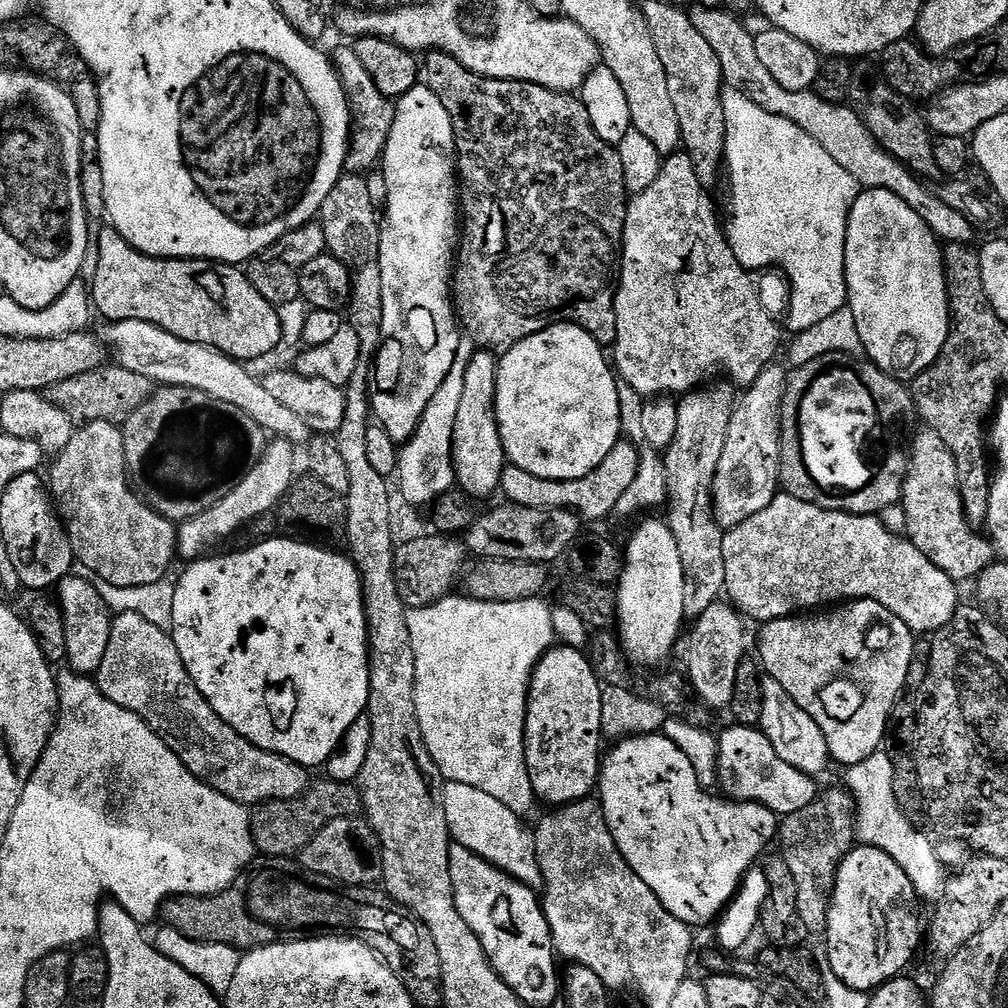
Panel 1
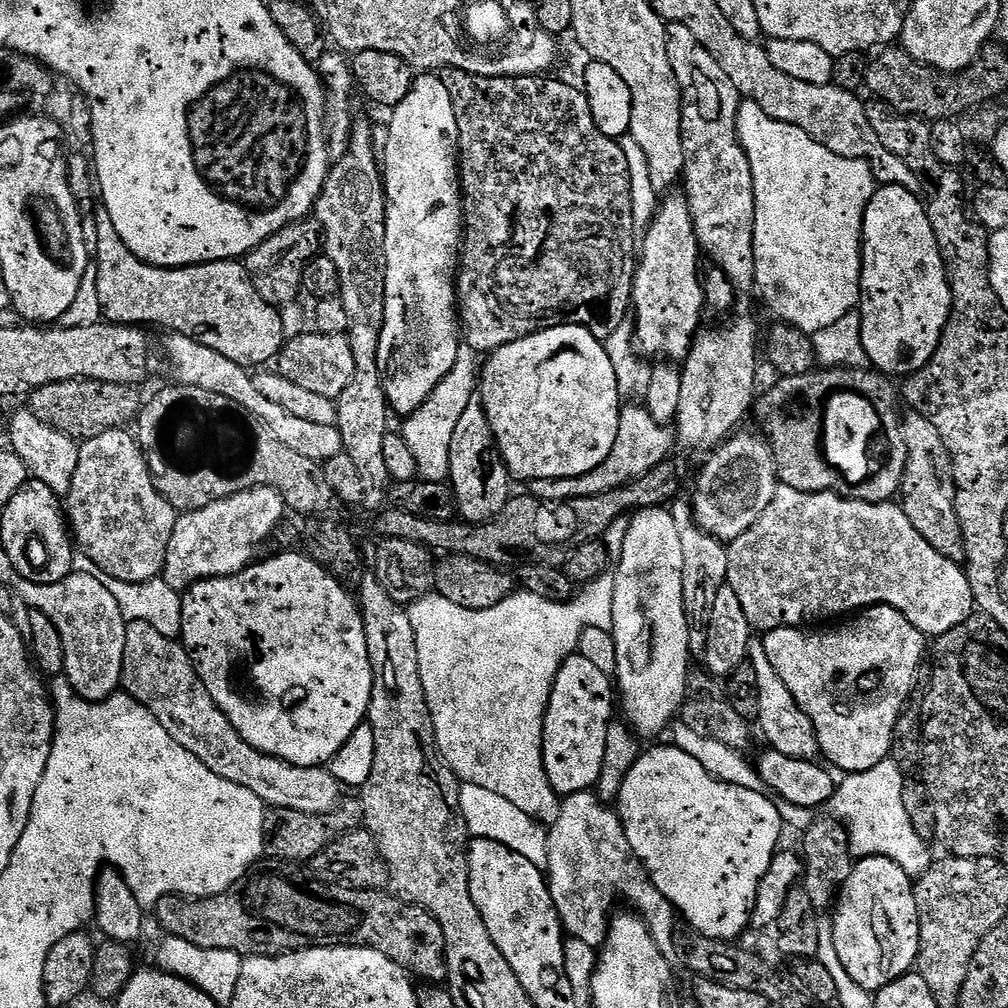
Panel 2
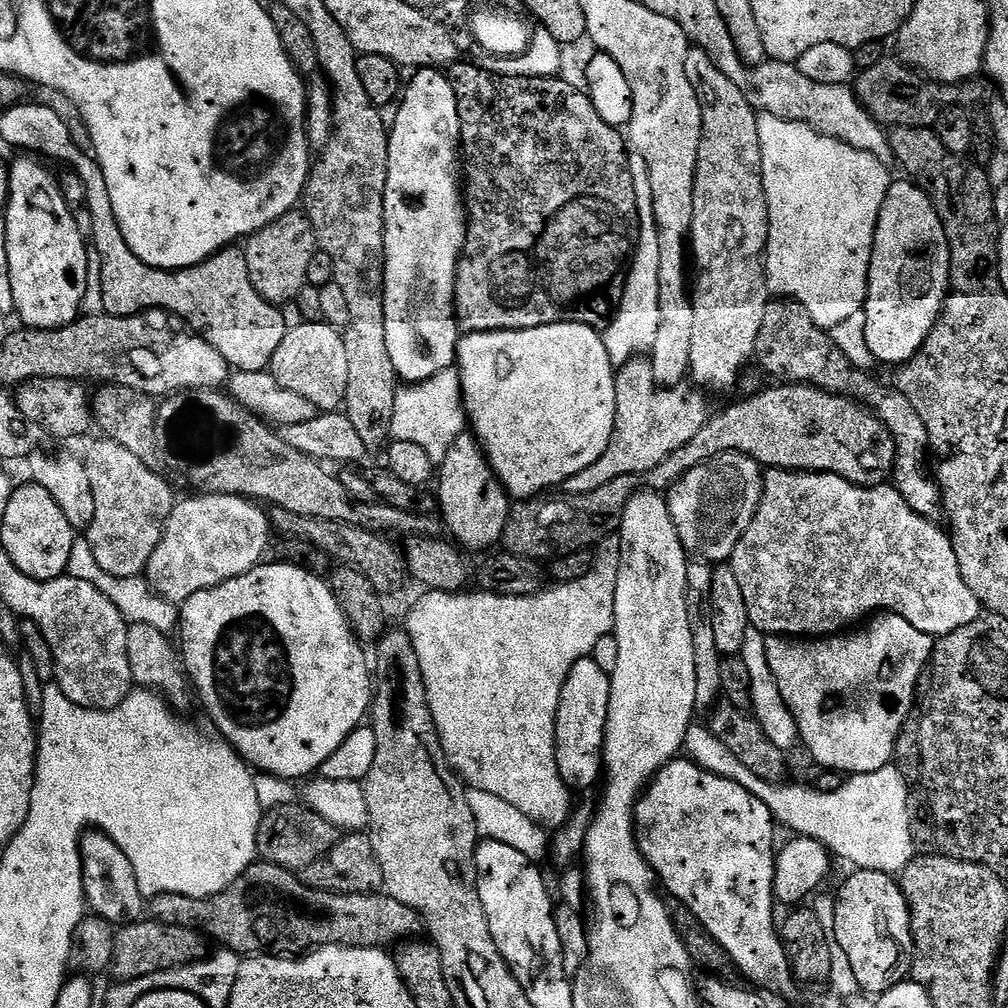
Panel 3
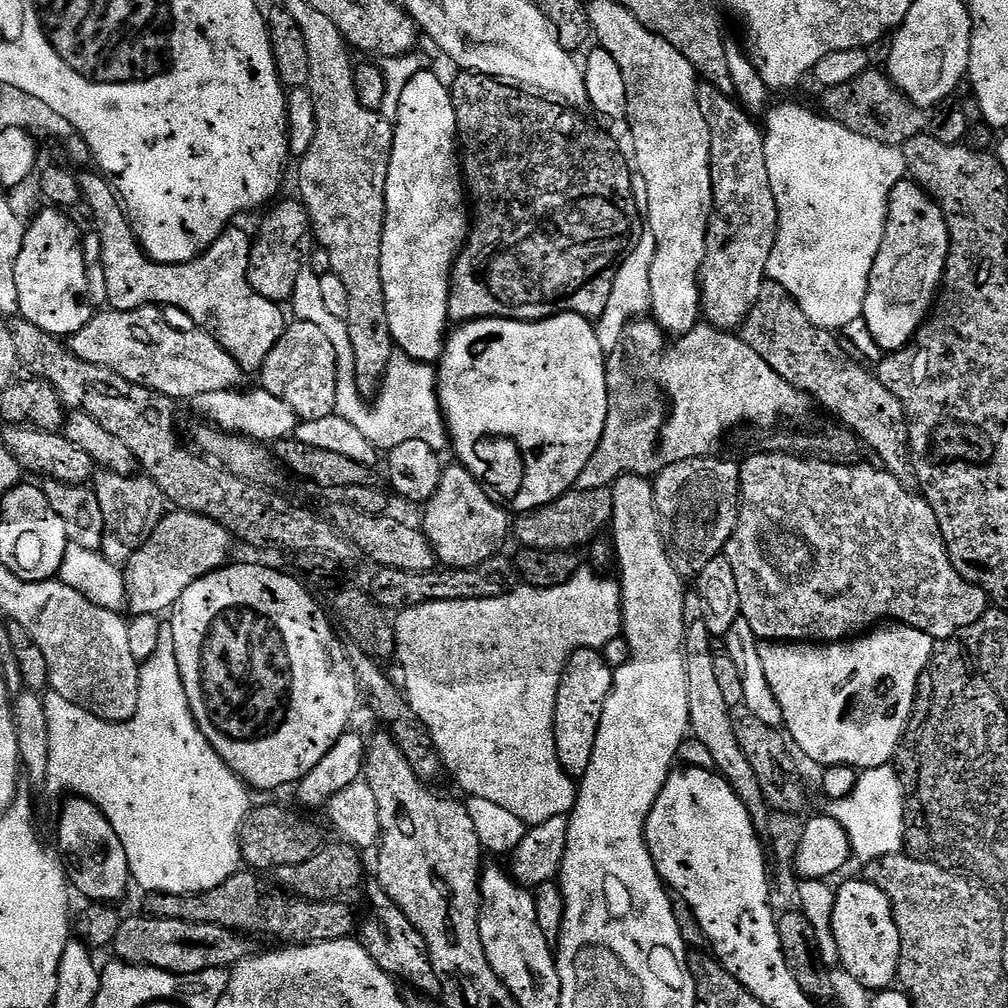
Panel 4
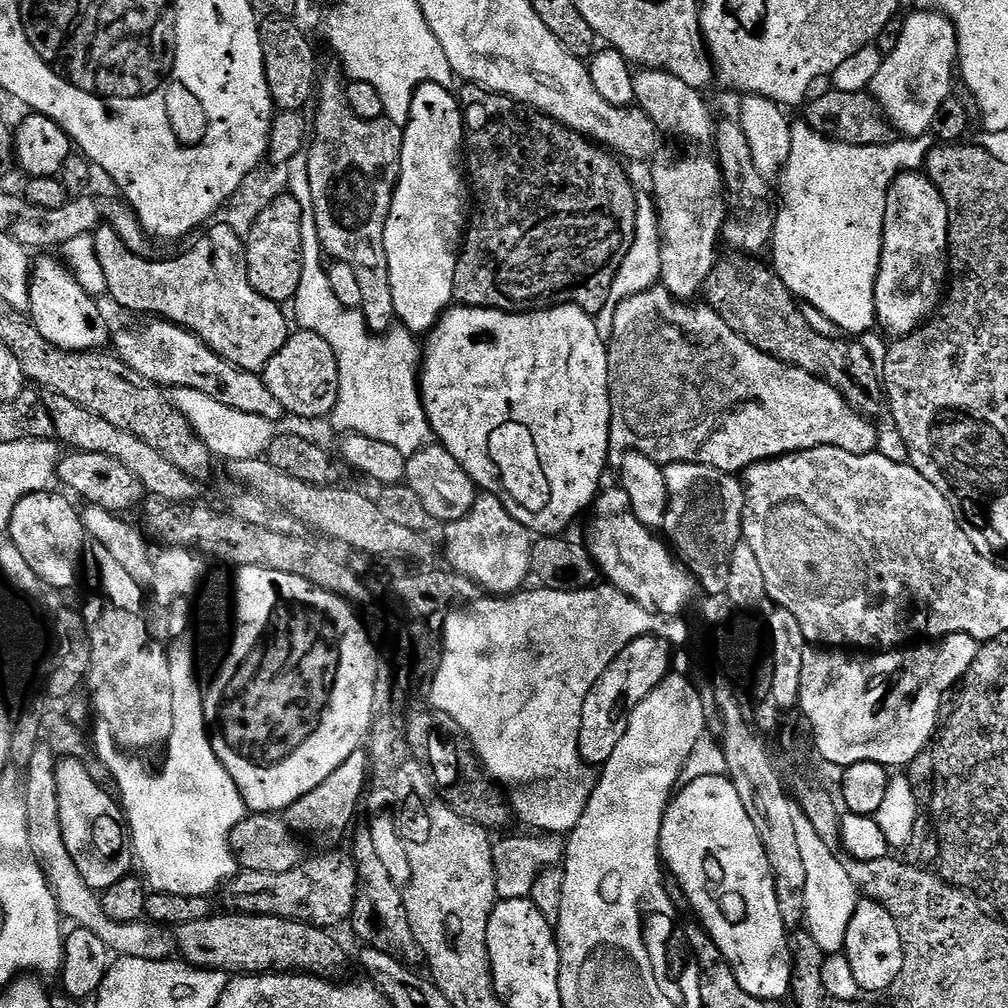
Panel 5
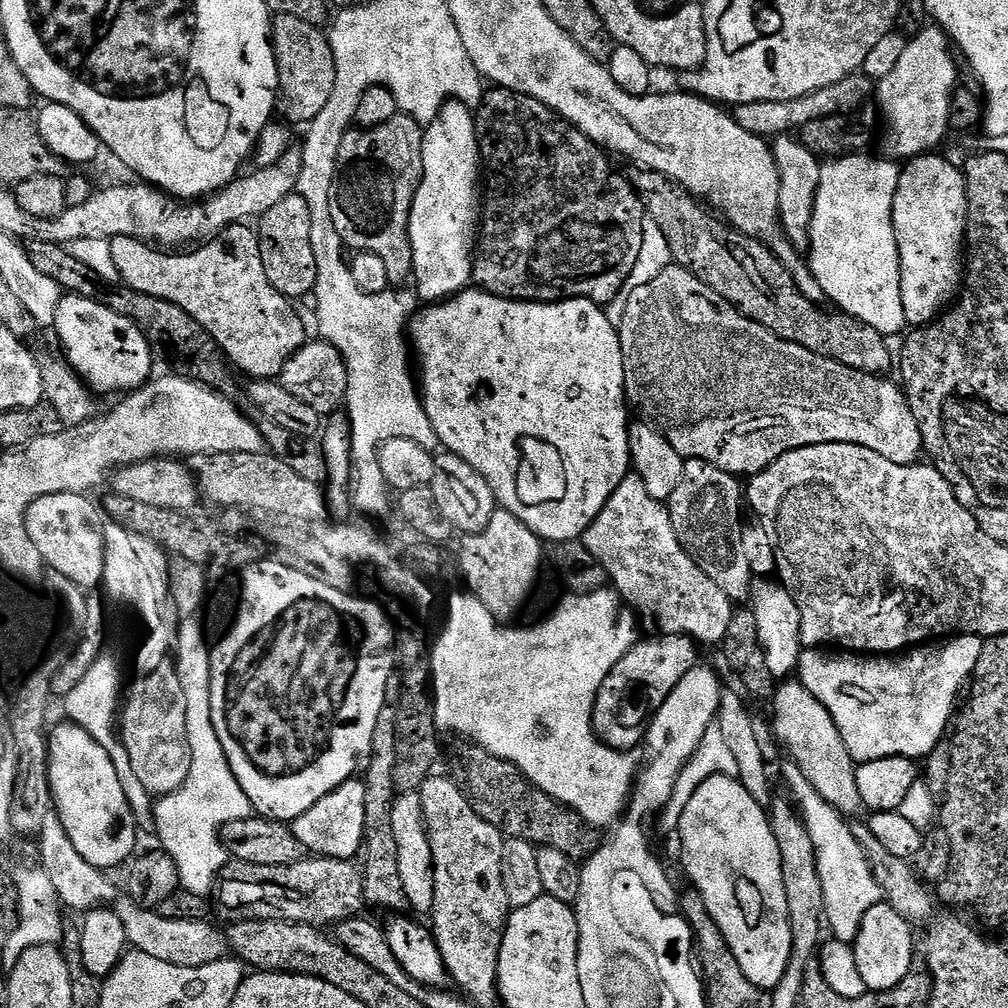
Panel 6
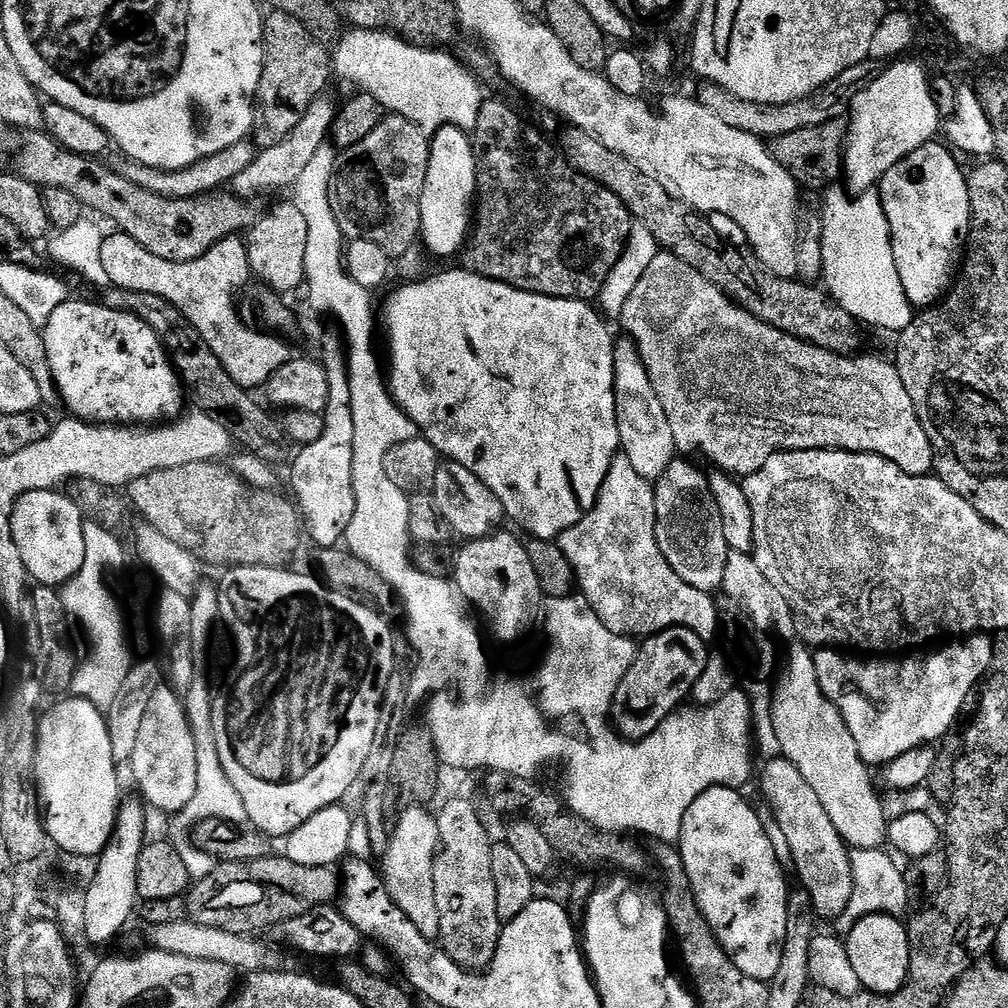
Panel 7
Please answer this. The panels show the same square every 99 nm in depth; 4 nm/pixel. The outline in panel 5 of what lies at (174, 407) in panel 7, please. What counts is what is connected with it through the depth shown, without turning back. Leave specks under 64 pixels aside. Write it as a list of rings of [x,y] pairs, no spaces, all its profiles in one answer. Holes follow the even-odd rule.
[[[44,254],[40,261],[32,264],[32,275],[30,277],[30,317],[36,324],[39,333],[47,341],[52,342],[56,348],[61,348],[67,352],[91,352],[103,349],[104,343],[109,343],[108,320],[104,317],[104,312],[99,308],[97,301],[86,292],[76,281],[75,277],[67,267],[55,255]]]

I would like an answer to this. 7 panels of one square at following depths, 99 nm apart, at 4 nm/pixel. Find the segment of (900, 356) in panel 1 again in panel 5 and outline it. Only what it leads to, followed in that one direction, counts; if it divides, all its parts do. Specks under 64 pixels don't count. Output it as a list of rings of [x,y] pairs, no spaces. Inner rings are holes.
[[[919,171],[902,172],[896,177],[896,180],[890,186],[888,197],[886,198],[886,214],[884,215],[884,245],[882,246],[882,254],[880,255],[880,273],[876,279],[876,319],[879,327],[885,328],[889,332],[889,337],[899,338],[901,336],[909,336],[911,332],[915,332],[921,324],[925,323],[935,313],[936,309],[942,303],[942,291],[940,289],[940,277],[943,271],[942,259],[948,254],[948,207],[942,198],[942,194],[934,186],[934,182],[929,180],[927,175],[921,174]]]

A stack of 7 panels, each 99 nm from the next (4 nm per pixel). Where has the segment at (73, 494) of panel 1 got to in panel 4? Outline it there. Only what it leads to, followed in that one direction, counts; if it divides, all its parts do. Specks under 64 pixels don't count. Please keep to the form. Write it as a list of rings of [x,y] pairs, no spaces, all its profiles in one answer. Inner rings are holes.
[[[109,471],[95,477],[94,491],[102,506],[104,519],[103,554],[111,564],[127,565],[136,553],[157,535],[158,529],[163,525],[166,515],[164,509],[166,494],[147,475],[123,476]]]

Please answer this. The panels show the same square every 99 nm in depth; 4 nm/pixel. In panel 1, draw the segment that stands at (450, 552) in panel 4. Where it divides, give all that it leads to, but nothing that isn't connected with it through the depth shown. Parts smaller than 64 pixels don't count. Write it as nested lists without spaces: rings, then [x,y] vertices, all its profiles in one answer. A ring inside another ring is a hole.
[[[487,350],[473,351],[470,366],[466,368],[466,379],[462,399],[458,405],[458,419],[454,422],[452,443],[452,465],[456,471],[459,491],[465,492],[477,502],[501,491],[500,483],[506,467],[502,438],[496,421],[496,391],[498,390],[497,353]]]

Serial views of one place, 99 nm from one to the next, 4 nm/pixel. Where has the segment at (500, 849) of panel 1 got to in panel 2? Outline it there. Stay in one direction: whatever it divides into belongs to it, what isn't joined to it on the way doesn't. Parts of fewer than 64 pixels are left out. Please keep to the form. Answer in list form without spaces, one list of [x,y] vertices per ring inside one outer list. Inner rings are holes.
[[[461,783],[458,811],[464,819],[464,827],[468,829],[469,837],[498,842],[533,864],[535,868],[547,869],[548,828],[537,820],[532,820],[530,814],[522,814],[522,810],[518,810],[518,806],[513,806],[511,802],[506,802],[506,798],[501,798],[482,786]]]

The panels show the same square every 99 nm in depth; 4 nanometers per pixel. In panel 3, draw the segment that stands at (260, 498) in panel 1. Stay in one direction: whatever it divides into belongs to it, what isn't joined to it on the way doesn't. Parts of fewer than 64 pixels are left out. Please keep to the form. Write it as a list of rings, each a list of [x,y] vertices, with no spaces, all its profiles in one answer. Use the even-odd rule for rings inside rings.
[[[192,494],[189,500],[181,499],[172,507],[164,537],[158,542],[148,563],[146,579],[158,595],[172,604],[182,606],[194,594],[202,590],[217,588],[222,582],[230,582],[257,567],[265,559],[270,533],[269,513],[259,503],[243,496],[219,494]]]

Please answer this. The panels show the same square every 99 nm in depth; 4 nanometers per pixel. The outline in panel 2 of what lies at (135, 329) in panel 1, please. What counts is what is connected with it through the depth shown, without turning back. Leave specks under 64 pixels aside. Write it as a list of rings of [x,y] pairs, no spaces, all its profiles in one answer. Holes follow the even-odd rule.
[[[172,334],[167,338],[168,360],[172,363],[172,372],[179,383],[198,386],[202,390],[210,390],[210,394],[222,394],[222,398],[238,402],[238,406],[242,406],[242,410],[258,418],[258,422],[262,422],[262,426],[266,426],[266,430],[270,430],[270,434],[274,434],[278,442],[290,446],[290,450],[295,450],[305,458],[323,462],[343,453],[342,434],[335,424],[322,426],[315,422],[306,422],[306,418],[294,418],[290,410],[267,400],[262,390],[256,388],[253,373],[238,366],[238,362],[230,362],[230,358],[218,354],[218,350],[210,350],[210,346],[202,346],[185,336]]]

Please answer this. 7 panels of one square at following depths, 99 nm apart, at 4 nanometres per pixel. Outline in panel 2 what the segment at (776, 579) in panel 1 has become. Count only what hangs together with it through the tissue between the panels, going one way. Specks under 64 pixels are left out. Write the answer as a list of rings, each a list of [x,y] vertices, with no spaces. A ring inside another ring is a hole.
[[[780,484],[774,498],[786,502],[786,510],[796,510],[800,520],[808,522],[824,544],[820,554],[836,562],[836,572],[850,572],[852,582],[844,582],[844,590],[830,600],[830,610],[842,610],[842,618],[859,613],[875,604],[898,610],[925,637],[935,638],[962,626],[974,615],[972,591],[963,567],[957,561],[938,554],[906,518],[903,507],[896,502],[871,504],[851,500],[836,492],[803,492]]]

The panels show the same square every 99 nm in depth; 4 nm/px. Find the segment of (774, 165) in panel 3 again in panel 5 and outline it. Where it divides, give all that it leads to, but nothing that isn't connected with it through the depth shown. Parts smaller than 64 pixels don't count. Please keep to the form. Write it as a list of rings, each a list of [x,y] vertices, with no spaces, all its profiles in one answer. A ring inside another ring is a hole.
[[[796,122],[792,124],[793,145],[790,147],[789,160],[784,166],[782,181],[784,180],[784,193],[778,196],[778,207],[774,215],[776,225],[772,231],[772,242],[770,253],[772,252],[771,267],[776,276],[785,286],[792,291],[797,301],[809,304],[812,308],[817,308],[826,319],[832,324],[837,324],[844,333],[852,338],[860,338],[863,332],[868,332],[873,327],[877,327],[876,319],[876,279],[880,273],[880,255],[884,245],[884,215],[886,214],[886,198],[890,186],[896,177],[902,172],[915,172],[927,161],[929,152],[934,147],[934,140],[931,135],[925,134],[915,138],[896,138],[887,144],[878,146],[854,146],[853,144],[843,144],[837,140],[830,140],[823,136],[821,132],[815,132],[808,124]]]

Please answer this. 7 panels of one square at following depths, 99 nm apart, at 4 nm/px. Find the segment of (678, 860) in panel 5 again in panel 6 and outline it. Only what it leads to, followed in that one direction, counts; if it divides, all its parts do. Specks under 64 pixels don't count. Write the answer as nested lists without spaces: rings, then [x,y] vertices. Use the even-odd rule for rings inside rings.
[[[713,774],[701,785],[703,788],[716,788],[716,792],[712,792],[712,800],[728,800],[728,804],[736,804],[736,820],[704,820],[704,816],[692,816],[692,820],[688,820],[688,828],[684,828],[684,839],[682,839],[688,840],[688,865],[682,868],[683,875],[688,880],[696,876],[691,887],[694,889],[697,884],[700,884],[700,887],[695,890],[697,893],[704,888],[700,894],[701,899],[711,913],[713,922],[724,936],[728,949],[734,954],[742,974],[757,990],[768,987],[771,989],[777,985],[787,968],[787,962],[782,960],[779,954],[777,941],[776,944],[774,941],[780,921],[786,917],[788,902],[784,881],[781,879],[781,863],[770,846],[769,827],[761,820],[763,816],[765,819],[765,809],[756,804],[754,798],[740,784],[739,779]],[[708,824],[712,824],[712,828],[708,828]],[[716,824],[720,824],[720,828],[716,828]],[[704,852],[708,852],[708,856],[716,856],[716,860],[708,860]],[[720,856],[728,856],[728,864],[739,865],[740,860],[748,860],[748,868],[752,868],[750,871],[752,876],[756,876],[760,886],[764,885],[764,888],[768,888],[766,899],[768,913],[763,920],[767,935],[756,936],[756,932],[752,932],[752,928],[744,924],[744,914],[741,913],[741,909],[732,908],[732,903],[728,900],[720,900],[720,896],[732,896],[732,884],[724,884],[724,876],[720,876],[716,884],[708,880],[708,864],[716,864],[716,868],[724,868],[724,864],[720,864]]]

